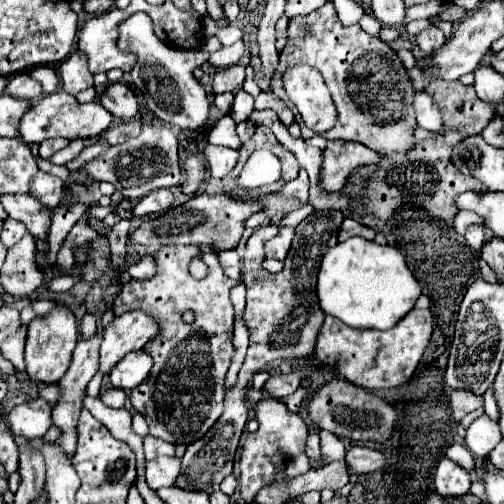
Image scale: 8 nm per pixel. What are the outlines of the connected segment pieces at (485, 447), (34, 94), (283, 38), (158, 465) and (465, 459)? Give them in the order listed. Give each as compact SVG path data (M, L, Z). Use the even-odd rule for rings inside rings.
M487 414L479 416L467 430L467 436L465 436L465 444L467 448L475 454L475 456L481 456L485 458L495 446L497 442L501 442L501 432L499 432L499 424L489 420Z
M27 72L15 74L15 76L9 80L9 84L7 84L7 88L3 90L3 94L13 96L13 98L19 98L19 100L29 100L29 102L37 102L37 100L43 96L41 86L39 86L35 80L31 80Z
M281 16L279 22L275 24L275 32L277 32L277 50L281 50L287 42L287 22L289 18L287 16Z
M157 456L147 462L147 484L157 490L161 486L173 486L181 474L181 458L179 456Z
M453 444L447 448L447 458L451 458L453 462L457 462L459 466L463 466L465 470L473 468L473 454L463 446L463 444Z

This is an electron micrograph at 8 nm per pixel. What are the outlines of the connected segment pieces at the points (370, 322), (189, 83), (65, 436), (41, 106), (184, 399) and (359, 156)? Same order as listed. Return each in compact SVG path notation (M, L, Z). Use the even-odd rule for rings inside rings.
M349 238L327 250L317 274L317 298L325 314L357 330L389 330L413 306L421 286L393 246L379 246L365 238Z
M145 12L131 14L127 20L117 24L119 40L117 48L127 54L135 54L137 62L131 68L131 84L141 90L141 96L147 104L147 108L163 122L167 122L173 128L179 130L203 130L205 122L209 118L209 102L203 86L193 76L193 70L207 62L209 54L199 50L175 50L171 46L165 46L161 42L151 26L151 18Z
M97 330L91 338L81 338L81 340L77 342L77 348L75 348L75 352L73 352L73 362L71 362L67 374L59 380L61 400L59 400L59 404L55 406L55 410L53 410L53 424L61 428L61 436L59 436L55 442L61 446L61 450L65 452L67 458L73 458L73 454L75 454L75 446L77 446L75 426L77 426L77 418L79 418L79 412L81 412L81 398L85 396L85 388L87 388L89 380L93 378L93 366L95 366L97 360L99 360L101 334L103 334L103 330Z
M57 90L55 94L45 96L43 102L39 102L37 106L31 106L29 112L25 112L25 116L19 122L19 132L27 144L39 144L45 138L55 138L55 134L69 140L77 136L85 140L85 138L93 138L105 132L111 122L113 122L113 114L109 114L101 104L97 102L89 102L89 106L79 104L75 96L65 94L63 90Z
M163 246L155 252L157 274L145 282L127 282L113 300L113 312L117 316L129 310L141 310L157 320L161 334L145 346L155 364L149 378L131 392L131 404L145 416L151 436L185 446L203 438L223 412L225 374L233 354L233 306L229 290L239 284L223 274L215 252L203 256L209 266L207 278L191 278L187 266L197 254L199 246ZM187 310L195 314L191 324L183 322Z
M327 142L327 148L323 150L321 186L325 190L341 190L355 170L363 166L377 166L379 160L379 154L359 142Z

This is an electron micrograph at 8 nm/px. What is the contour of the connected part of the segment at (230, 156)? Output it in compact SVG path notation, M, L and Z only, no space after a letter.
M205 144L205 148L203 148L205 166L213 178L223 178L237 164L237 158L239 158L239 152L225 148L225 146Z

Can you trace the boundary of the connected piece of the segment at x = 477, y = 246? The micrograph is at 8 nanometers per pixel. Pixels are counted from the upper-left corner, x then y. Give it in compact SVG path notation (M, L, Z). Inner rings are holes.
M475 224L475 226L469 226L467 232L465 232L465 240L467 240L467 244L469 244L473 250L477 250L477 252L481 250L483 240L485 240L483 230L485 230L483 224Z

